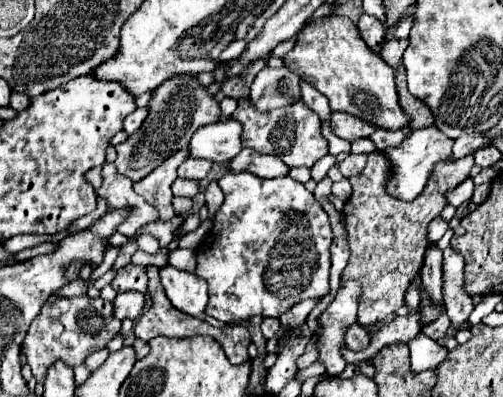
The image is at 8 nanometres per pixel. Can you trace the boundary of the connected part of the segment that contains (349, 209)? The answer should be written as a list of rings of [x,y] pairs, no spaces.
[[[382,152],[368,154],[368,164],[362,174],[350,180],[352,196],[342,210],[350,244],[350,260],[342,272],[340,282],[356,280],[362,286],[362,294],[358,298],[360,326],[374,326],[390,318],[400,306],[404,306],[404,294],[424,264],[424,252],[428,248],[426,226],[436,216],[440,216],[442,208],[446,206],[446,190],[466,180],[472,166],[472,154],[454,162],[440,160],[438,164],[434,164],[426,188],[412,202],[404,202],[386,192],[386,182],[390,180],[392,170],[390,160]]]

